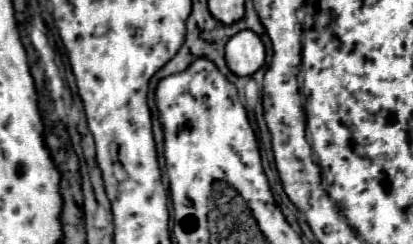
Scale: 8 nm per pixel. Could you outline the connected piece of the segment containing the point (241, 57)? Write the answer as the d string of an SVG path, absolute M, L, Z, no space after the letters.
M239 31L225 45L225 61L235 75L253 75L265 63L265 47L253 31Z

